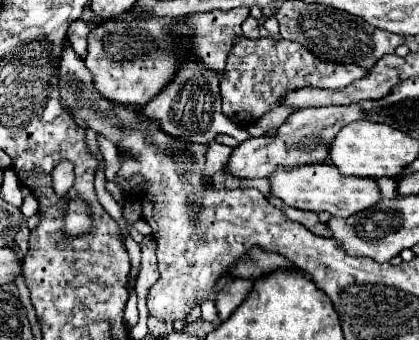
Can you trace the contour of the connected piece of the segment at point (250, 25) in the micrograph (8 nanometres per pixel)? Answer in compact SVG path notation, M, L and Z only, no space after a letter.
M247 17L241 27L243 27L243 35L245 35L247 39L259 39L259 29L261 29L261 25L259 25L257 19Z

